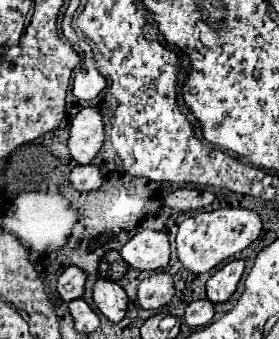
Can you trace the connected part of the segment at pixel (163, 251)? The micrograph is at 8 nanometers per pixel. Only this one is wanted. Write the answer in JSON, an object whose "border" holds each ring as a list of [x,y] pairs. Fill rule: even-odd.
{"border":[[[141,231],[121,247],[121,257],[139,271],[157,271],[169,263],[169,239],[161,231]]]}

